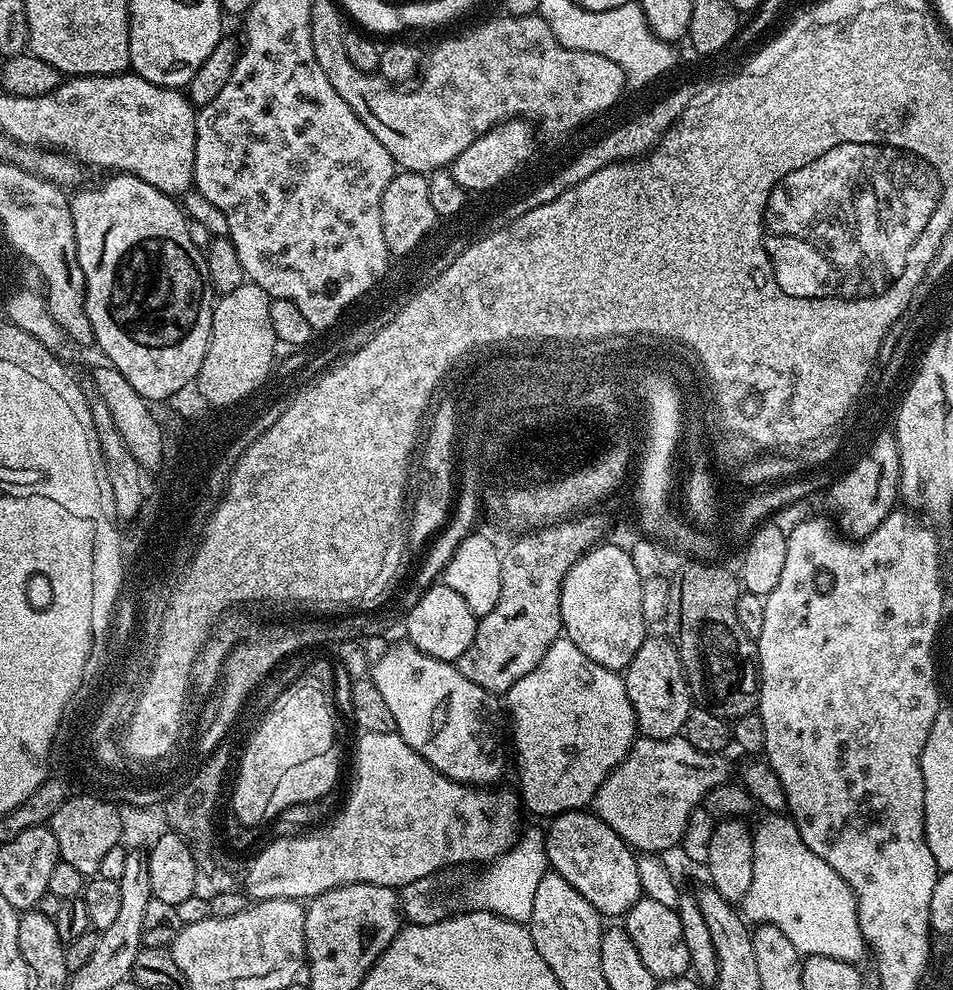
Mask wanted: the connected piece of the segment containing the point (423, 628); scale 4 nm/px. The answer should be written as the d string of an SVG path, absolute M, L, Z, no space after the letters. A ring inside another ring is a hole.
M436 582L433 588L426 589L418 596L415 597L416 605L412 604L407 609L408 621L404 624L405 630L408 631L407 643L439 660L459 660L470 642L474 642L478 617L472 613L470 606L466 606L465 600L443 582Z

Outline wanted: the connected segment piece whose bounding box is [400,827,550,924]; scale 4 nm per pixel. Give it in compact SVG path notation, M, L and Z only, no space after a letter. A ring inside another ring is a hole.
M525 827L518 836L512 848L504 855L493 861L482 874L474 877L468 885L467 865L453 865L450 868L432 873L426 878L416 879L404 889L401 889L401 911L403 917L414 924L433 924L436 921L448 919L449 916L457 915L462 912L492 912L496 916L504 917L516 923L527 923L530 914L533 912L534 893L538 890L545 873L549 869L547 837L545 831L540 828Z

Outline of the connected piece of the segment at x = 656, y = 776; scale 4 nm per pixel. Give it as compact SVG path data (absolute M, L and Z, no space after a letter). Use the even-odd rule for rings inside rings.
M683 735L672 736L669 740L637 739L628 756L602 782L594 801L595 815L615 830L623 840L640 854L664 854L667 848L675 849L686 830L686 818L696 808L701 807L704 796L711 788L729 779L728 764L720 754L694 750Z

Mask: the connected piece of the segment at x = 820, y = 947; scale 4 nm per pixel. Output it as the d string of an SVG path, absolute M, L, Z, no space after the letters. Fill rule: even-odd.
M768 814L760 825L755 825L752 834L754 846L754 878L750 878L750 890L746 890L742 901L742 915L753 925L773 924L794 942L794 946L805 957L825 956L856 964L859 956L866 952L864 935L860 929L856 899L850 887L802 838L796 823L784 814Z

